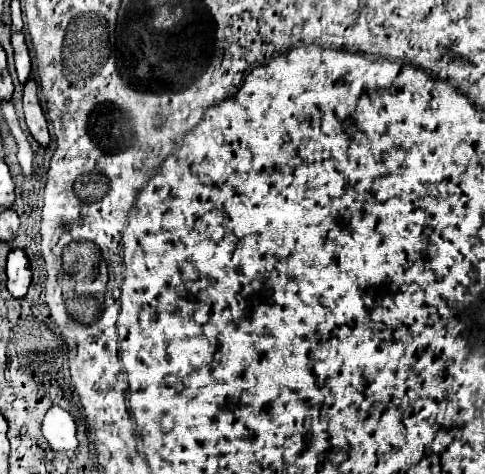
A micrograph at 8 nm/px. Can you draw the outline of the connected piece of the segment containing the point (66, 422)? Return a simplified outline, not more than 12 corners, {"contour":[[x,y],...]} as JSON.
{"contour":[[52,405],[42,435],[54,451],[76,451],[72,415]]}

